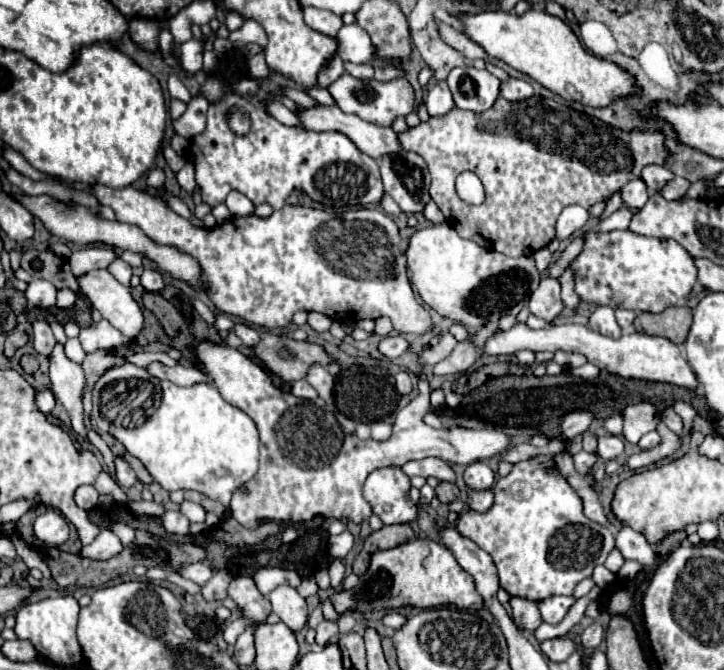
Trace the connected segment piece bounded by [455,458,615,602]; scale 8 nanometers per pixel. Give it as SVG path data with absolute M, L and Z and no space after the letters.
M533 458L513 464L513 470L493 484L493 494L495 504L489 512L479 514L469 510L459 516L455 528L463 538L473 540L481 550L491 554L499 576L499 588L507 590L511 596L527 598L533 602L541 602L559 594L571 596L575 584L583 578L589 578L593 568L603 564L607 554L615 548L615 536L611 530L583 516L583 502L567 484L567 480L557 470L549 470L545 464L533 466Z

